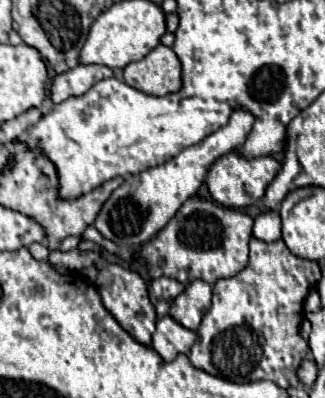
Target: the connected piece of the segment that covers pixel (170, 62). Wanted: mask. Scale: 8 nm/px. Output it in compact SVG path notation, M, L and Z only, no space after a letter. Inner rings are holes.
M157 45L141 61L133 61L123 69L125 83L147 95L167 95L181 87L181 63L171 47Z

